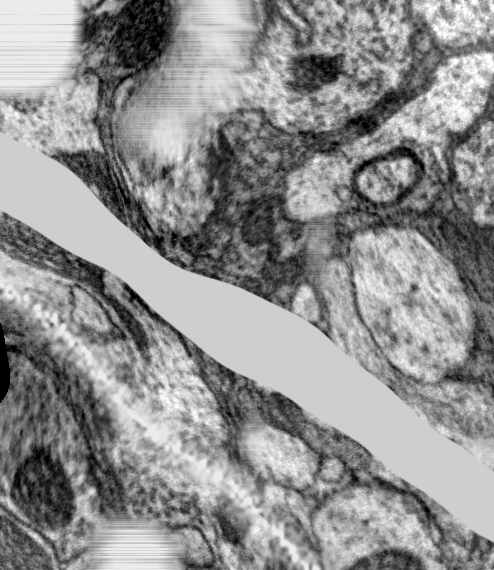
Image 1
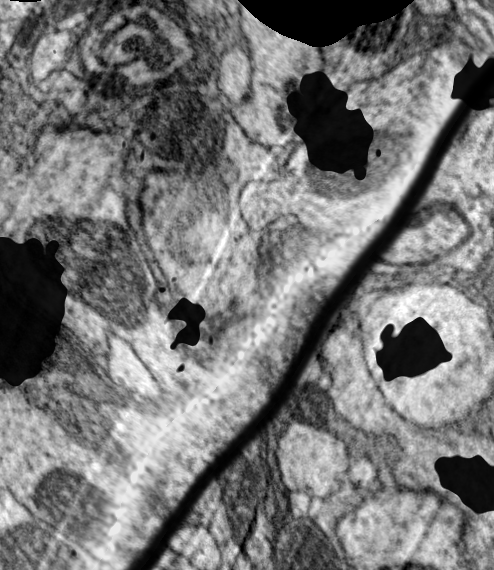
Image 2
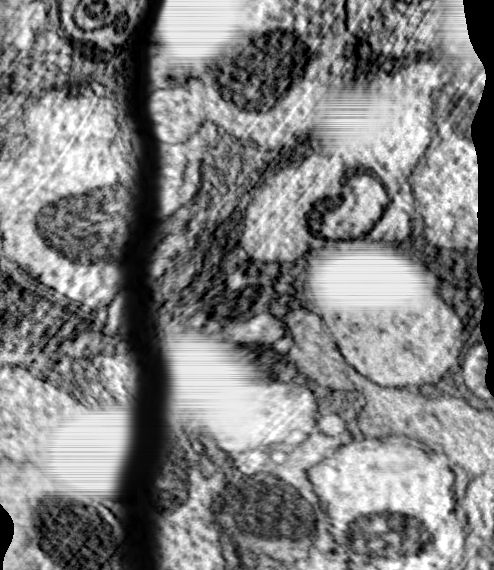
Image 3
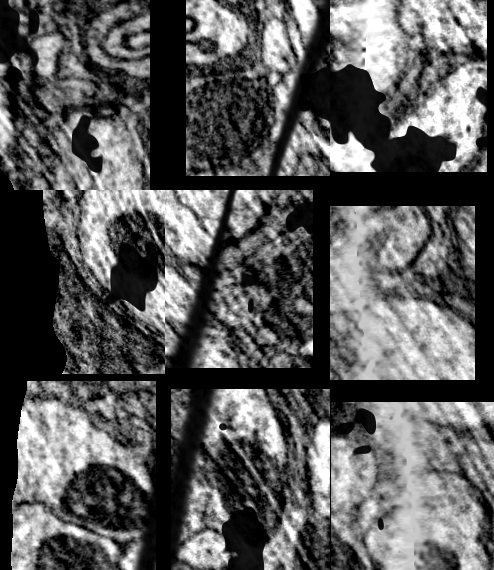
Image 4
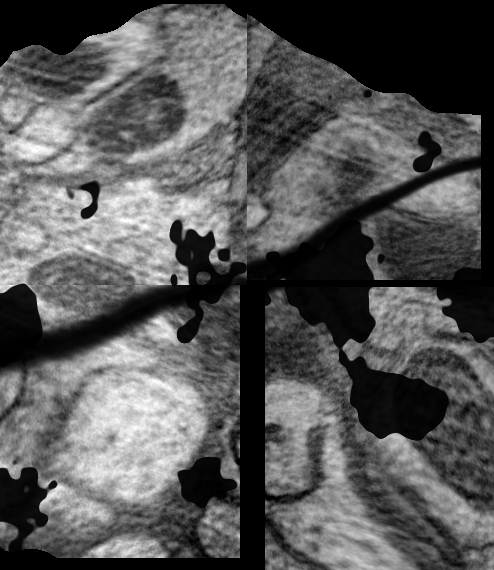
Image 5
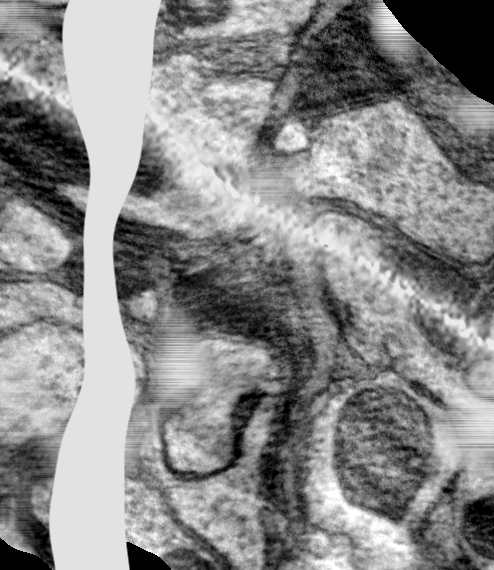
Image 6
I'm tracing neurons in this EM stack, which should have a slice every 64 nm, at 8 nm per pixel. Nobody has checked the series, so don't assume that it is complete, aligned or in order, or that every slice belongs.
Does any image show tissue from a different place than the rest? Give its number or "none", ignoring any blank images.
none

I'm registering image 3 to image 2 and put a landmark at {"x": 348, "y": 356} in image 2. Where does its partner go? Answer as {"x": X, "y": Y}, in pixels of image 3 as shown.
{"x": 305, "y": 325}

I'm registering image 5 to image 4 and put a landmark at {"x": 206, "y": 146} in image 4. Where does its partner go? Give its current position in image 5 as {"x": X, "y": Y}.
{"x": 414, "y": 239}

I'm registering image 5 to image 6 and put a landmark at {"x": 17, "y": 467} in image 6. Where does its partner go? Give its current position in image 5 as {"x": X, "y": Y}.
{"x": 172, "y": 519}

